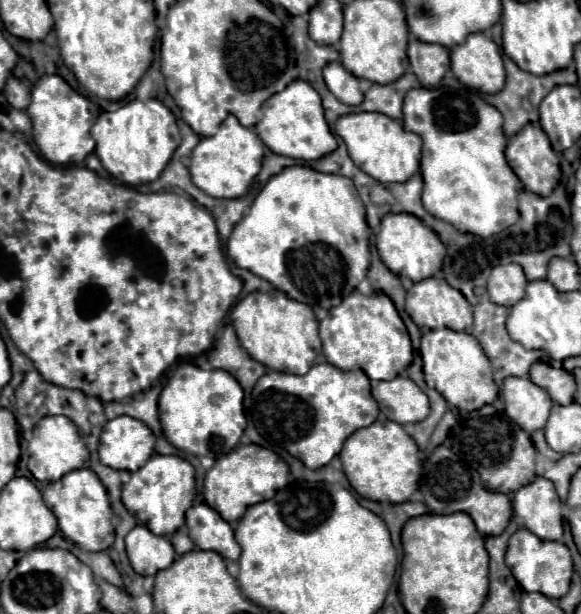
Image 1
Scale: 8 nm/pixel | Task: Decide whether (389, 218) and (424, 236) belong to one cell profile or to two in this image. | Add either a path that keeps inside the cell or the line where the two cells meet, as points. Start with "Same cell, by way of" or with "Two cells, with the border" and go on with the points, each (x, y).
Same cell, by way of (407, 237), (414, 241)

